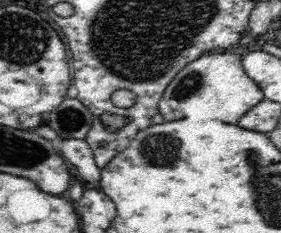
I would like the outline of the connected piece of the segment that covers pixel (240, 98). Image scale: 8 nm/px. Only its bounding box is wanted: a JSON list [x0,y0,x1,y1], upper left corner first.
[158,51,265,125]

